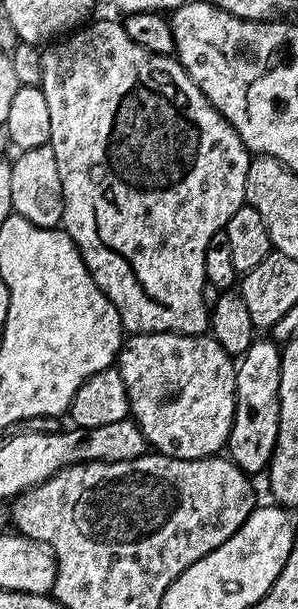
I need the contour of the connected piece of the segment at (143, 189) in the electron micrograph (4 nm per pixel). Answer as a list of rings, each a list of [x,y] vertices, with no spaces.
[[[90,20],[88,23],[72,30],[68,35],[62,36],[60,39],[54,40],[52,43],[46,44],[41,49],[41,66],[43,67],[43,75],[41,76],[41,90],[43,96],[47,98],[47,108],[51,115],[51,139],[49,146],[51,151],[55,151],[55,163],[59,166],[59,179],[63,183],[63,215],[61,216],[61,225],[65,233],[71,240],[77,244],[77,250],[81,252],[83,263],[87,267],[87,271],[91,275],[91,279],[95,279],[95,283],[107,295],[107,299],[111,299],[111,303],[119,311],[119,319],[121,320],[121,328],[126,334],[136,335],[138,333],[191,333],[201,335],[209,328],[209,310],[210,308],[203,303],[203,285],[205,283],[205,272],[203,271],[203,251],[207,247],[207,243],[211,243],[211,235],[222,232],[226,223],[231,219],[231,215],[235,215],[235,211],[239,211],[241,205],[246,204],[245,188],[247,187],[247,171],[251,154],[249,148],[243,143],[243,139],[239,139],[239,135],[227,123],[227,119],[223,119],[223,115],[219,115],[219,111],[215,111],[215,107],[211,107],[211,103],[203,95],[203,91],[191,79],[191,75],[187,75],[187,71],[181,66],[181,62],[176,56],[170,55],[164,57],[158,53],[147,51],[147,47],[139,47],[139,43],[135,43],[135,39],[131,39],[131,35],[127,35],[124,24],[120,20],[117,21],[96,21]]]

